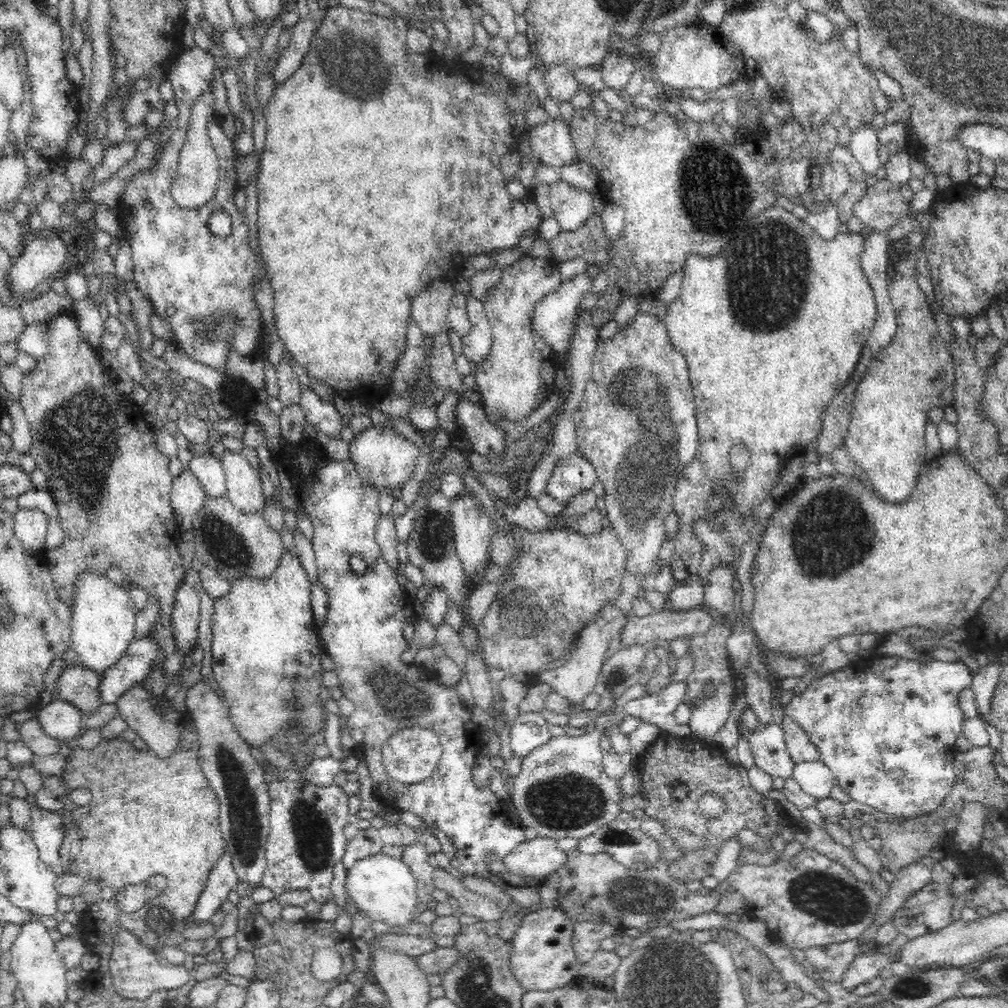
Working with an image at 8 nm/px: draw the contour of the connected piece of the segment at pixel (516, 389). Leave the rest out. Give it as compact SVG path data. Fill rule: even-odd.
M524 254L516 262L501 268L501 271L500 282L481 298L487 319L491 324L492 350L486 360L482 360L482 366L474 370L476 389L482 392L482 397L484 397L482 408L488 413L492 423L496 423L498 427L501 427L499 420L502 417L514 422L526 418L555 392L554 380L559 366L556 354L531 331L528 315L536 302L556 292L558 286L562 286L563 283L559 263L552 261L551 258L536 258L530 254Z

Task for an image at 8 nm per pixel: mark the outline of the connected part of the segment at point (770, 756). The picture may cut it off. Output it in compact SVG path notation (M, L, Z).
M735 722L739 738L746 740L747 748L754 757L755 765L773 778L787 779L793 774L795 763L785 745L782 727L774 722L760 723L753 729Z

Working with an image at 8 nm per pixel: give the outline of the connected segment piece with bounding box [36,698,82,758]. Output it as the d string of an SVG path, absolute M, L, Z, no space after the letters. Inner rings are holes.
M56 698L39 709L37 719L44 734L58 743L58 753L66 758L80 732L81 711Z

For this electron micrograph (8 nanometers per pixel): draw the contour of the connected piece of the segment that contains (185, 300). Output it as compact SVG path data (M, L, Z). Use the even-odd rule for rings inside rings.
M196 45L166 68L166 78L172 83L173 99L179 110L172 137L164 150L160 168L150 168L128 182L120 197L118 219L132 247L134 269L131 276L138 290L151 303L152 310L170 324L176 335L176 344L186 352L186 356L198 364L223 372L231 353L246 357L258 352L266 330L260 306L255 300L256 292L249 286L258 278L256 255L249 246L246 217L234 205L234 193L238 188L235 140L224 134L216 114L207 126L207 134L219 160L219 181L213 197L202 206L187 209L176 203L172 196L172 182L179 165L180 151L186 142L192 107L210 90L215 70L213 54ZM214 212L226 212L232 218L231 232L224 238L210 230L210 216ZM226 316L231 316L235 325L231 334L222 336L218 334L217 327ZM204 336L210 336L208 345Z

